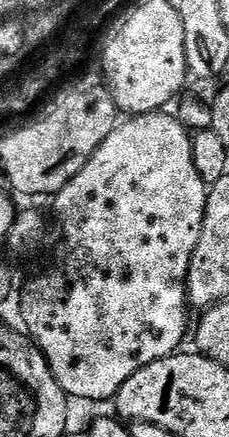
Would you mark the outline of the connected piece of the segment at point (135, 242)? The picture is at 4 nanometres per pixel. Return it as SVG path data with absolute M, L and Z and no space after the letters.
M164 111L148 112L145 116L135 116L126 121L126 124L125 121L118 123L117 127L111 130L111 134L103 138L99 150L91 154L87 166L83 166L83 170L79 170L79 174L75 174L75 178L71 178L52 201L53 212L61 223L61 236L65 239L61 244L62 250L65 251L65 260L51 265L46 272L31 277L21 292L21 320L25 323L24 331L41 349L45 361L49 363L49 369L53 371L53 376L66 396L74 401L112 401L123 382L131 378L131 374L135 374L151 362L174 355L180 349L177 347L185 340L185 279L189 273L189 263L195 254L195 246L199 242L199 234L203 230L205 203L209 197L207 185L203 178L199 178L199 170L195 170L195 158L191 154L192 135L189 129L184 128L177 120L176 115L166 114Z

